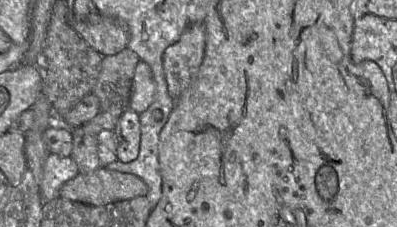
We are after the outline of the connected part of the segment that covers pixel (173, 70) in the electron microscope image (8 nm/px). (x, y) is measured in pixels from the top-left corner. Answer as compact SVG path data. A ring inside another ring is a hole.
M204 24L191 25L163 54L163 69L170 96L176 100L189 86L204 58Z

